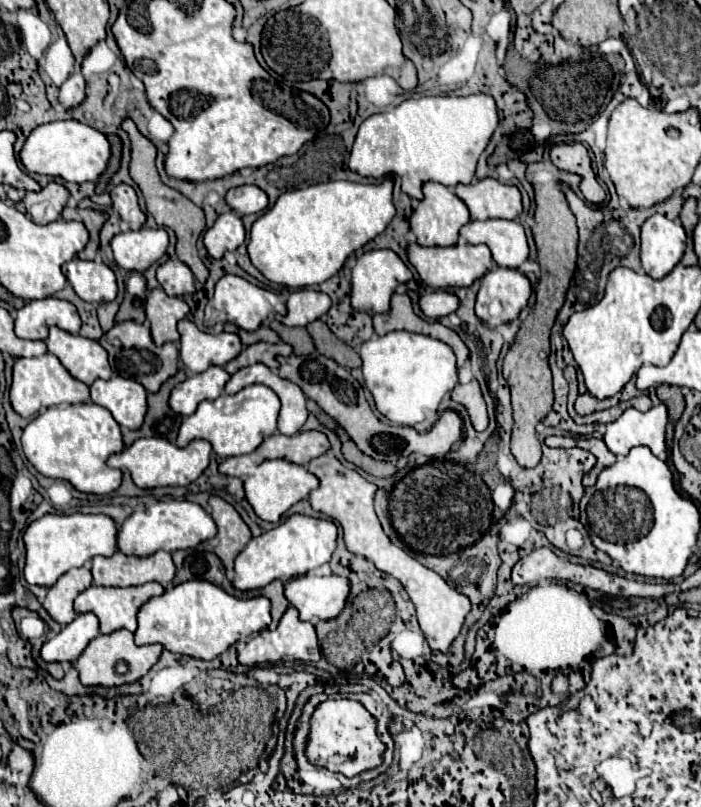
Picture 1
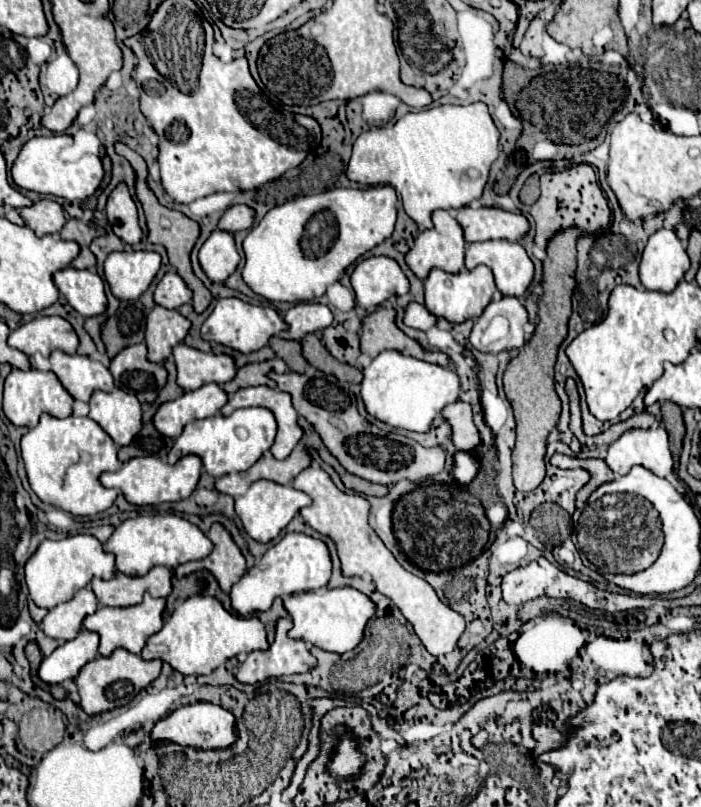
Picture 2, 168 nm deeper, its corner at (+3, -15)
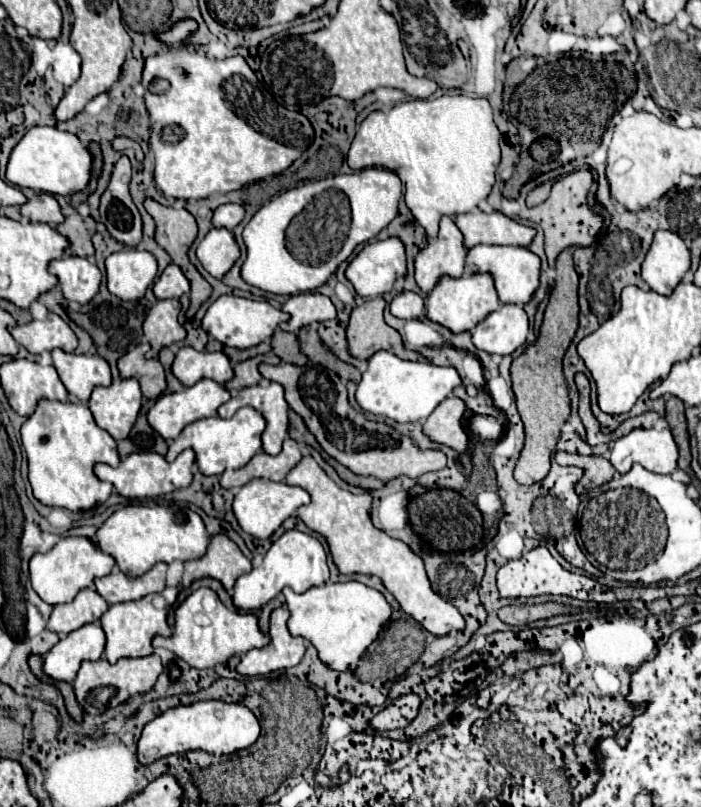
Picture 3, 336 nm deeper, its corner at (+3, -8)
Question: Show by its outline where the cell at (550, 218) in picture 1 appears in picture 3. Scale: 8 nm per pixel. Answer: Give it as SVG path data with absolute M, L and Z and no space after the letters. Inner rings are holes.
M564 249L556 257L556 283L550 291L550 299L544 311L544 323L536 343L528 345L520 357L512 361L512 389L516 395L518 413L524 423L526 441L520 453L520 459L514 469L514 479L520 485L532 485L542 481L550 471L550 455L556 447L560 427L570 415L570 399L566 381L562 375L562 357L576 333L578 327L578 275L572 263L574 249Z

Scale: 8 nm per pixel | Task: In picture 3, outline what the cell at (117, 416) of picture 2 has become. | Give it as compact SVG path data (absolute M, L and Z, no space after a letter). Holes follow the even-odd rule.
M124 379L110 387L96 387L88 401L96 423L116 441L130 435L142 407L142 393L136 379Z

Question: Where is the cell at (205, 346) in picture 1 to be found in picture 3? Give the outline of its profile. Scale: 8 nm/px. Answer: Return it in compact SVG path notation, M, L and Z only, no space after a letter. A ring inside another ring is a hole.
M192 347L178 349L172 365L172 373L184 387L190 387L206 377L214 379L216 383L226 383L234 377L232 365L222 351L200 353L200 351L194 351Z

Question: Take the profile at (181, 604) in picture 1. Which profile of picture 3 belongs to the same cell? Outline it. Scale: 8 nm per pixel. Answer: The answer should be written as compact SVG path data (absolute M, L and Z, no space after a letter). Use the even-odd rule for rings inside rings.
M208 587L196 589L178 605L174 633L170 637L152 639L154 649L164 647L196 669L214 667L218 663L224 663L232 655L240 655L250 649L260 649L268 643L270 639L260 631L258 617L254 613L236 613L226 609L226 605L218 599L218 595Z

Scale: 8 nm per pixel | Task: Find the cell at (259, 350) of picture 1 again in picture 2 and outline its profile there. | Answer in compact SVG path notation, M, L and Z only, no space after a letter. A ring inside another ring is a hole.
M280 358L266 360L266 362L260 362L260 364L246 364L236 372L236 378L226 382L222 388L224 388L226 394L234 394L236 390L246 388L246 386L270 386L270 388L276 388L276 384L268 378L270 370L276 370L278 374L284 374L288 370L288 366Z

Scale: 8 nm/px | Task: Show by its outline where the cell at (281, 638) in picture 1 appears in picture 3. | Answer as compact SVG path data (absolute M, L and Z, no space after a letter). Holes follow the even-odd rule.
M286 607L274 609L270 617L270 643L262 649L252 649L238 663L236 671L246 676L266 676L278 669L294 667L304 657L304 639L290 635L286 629L290 613Z

